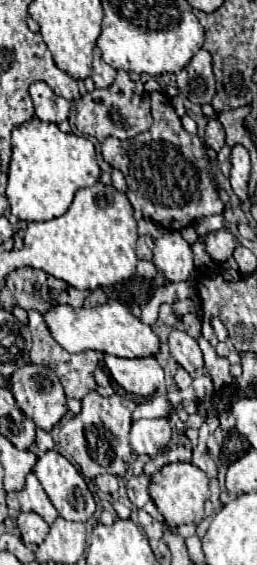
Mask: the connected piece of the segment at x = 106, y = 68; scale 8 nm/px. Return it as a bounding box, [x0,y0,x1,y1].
[92,49,116,87]

